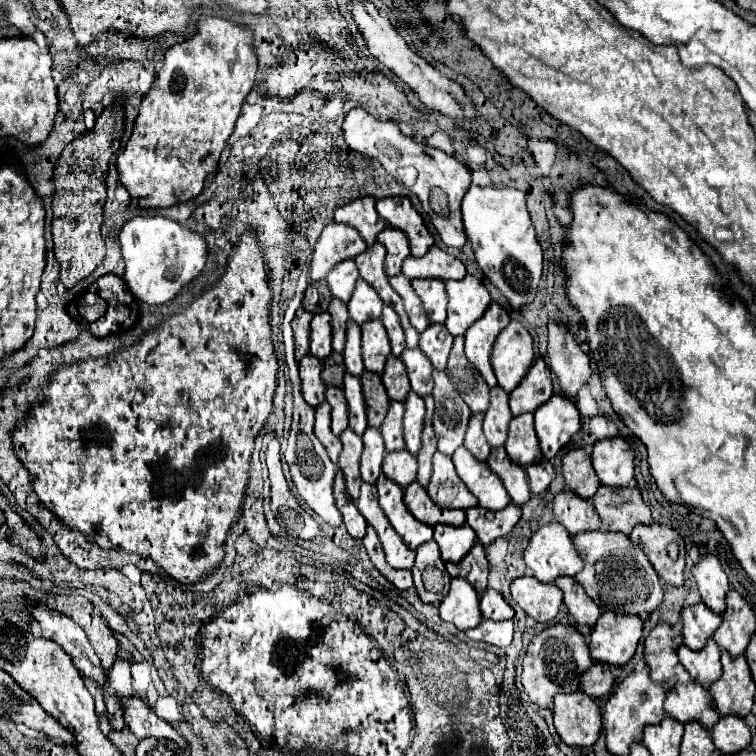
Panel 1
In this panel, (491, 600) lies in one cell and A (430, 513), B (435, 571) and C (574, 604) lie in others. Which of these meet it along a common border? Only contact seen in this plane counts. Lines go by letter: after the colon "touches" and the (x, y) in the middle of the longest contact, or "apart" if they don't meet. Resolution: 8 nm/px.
A: apart
B: apart
C: apart

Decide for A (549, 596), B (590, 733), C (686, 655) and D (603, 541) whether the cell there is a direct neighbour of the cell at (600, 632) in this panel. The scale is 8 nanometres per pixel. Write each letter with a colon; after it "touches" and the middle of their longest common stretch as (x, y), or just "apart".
A: apart
B: apart
C: apart
D: touches (624, 614)

